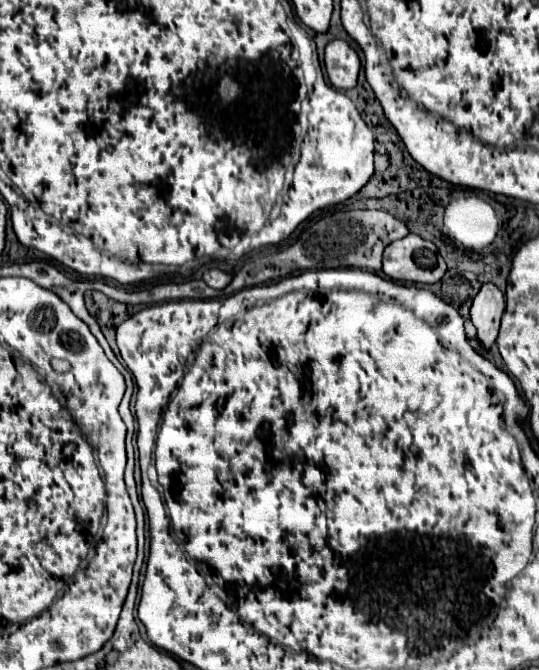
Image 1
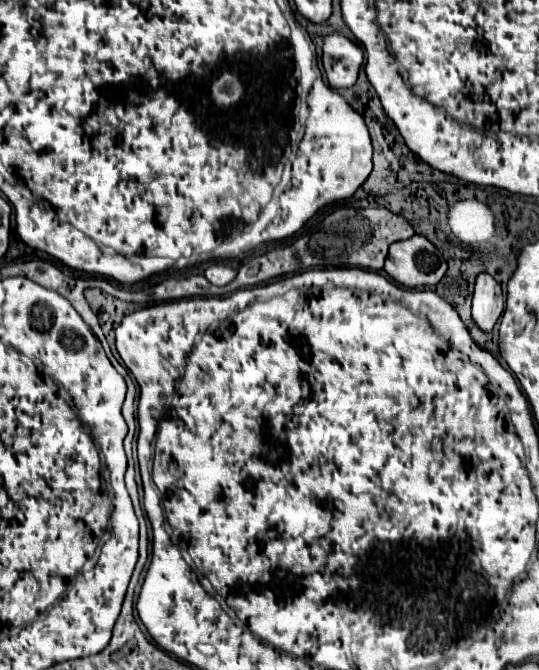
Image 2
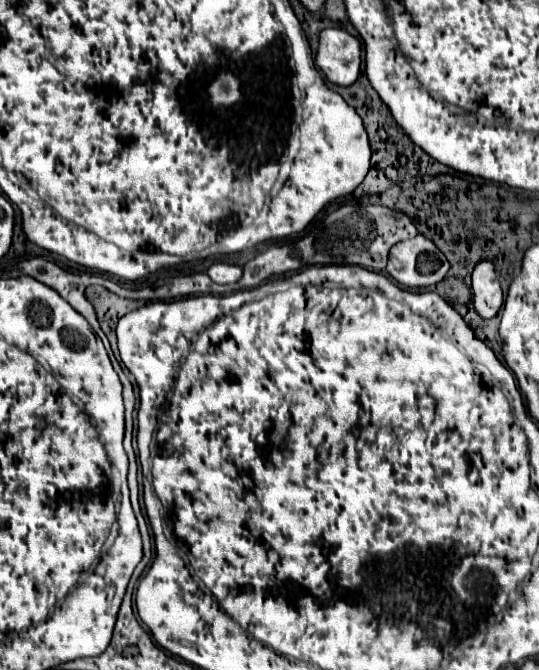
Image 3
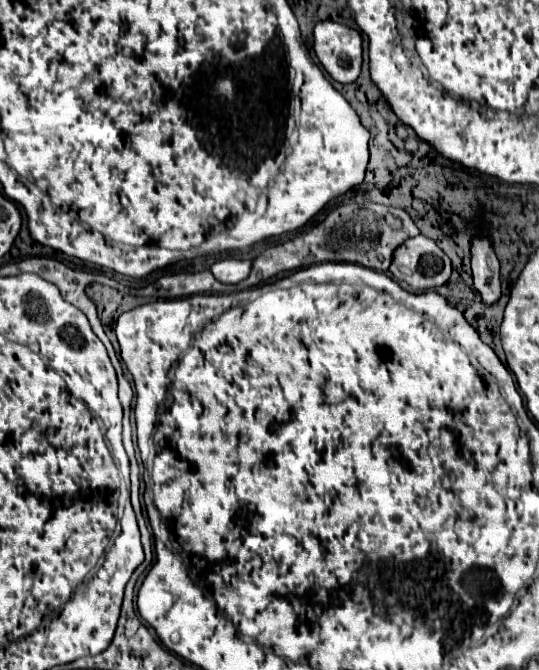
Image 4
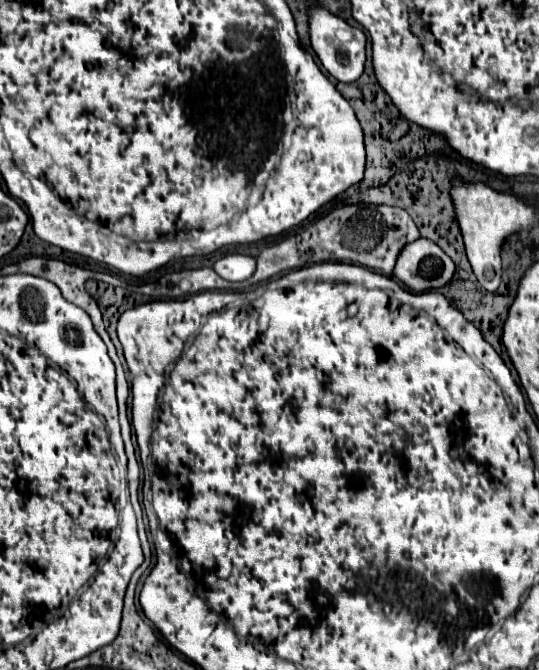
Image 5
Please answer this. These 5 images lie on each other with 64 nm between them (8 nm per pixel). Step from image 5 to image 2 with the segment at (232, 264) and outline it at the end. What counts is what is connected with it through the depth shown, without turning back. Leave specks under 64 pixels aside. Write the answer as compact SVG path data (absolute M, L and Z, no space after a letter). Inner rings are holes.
M210 266L210 268L204 272L204 276L206 276L206 280L208 280L210 284L214 284L214 286L226 286L226 284L230 284L230 282L234 280L236 270L228 268L228 266Z

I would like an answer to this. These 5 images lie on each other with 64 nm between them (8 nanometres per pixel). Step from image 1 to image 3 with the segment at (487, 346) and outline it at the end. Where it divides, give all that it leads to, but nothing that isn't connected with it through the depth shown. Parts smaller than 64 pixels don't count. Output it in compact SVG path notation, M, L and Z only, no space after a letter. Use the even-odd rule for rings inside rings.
M478 262L472 274L472 290L474 290L474 310L482 320L492 320L502 304L504 294L500 282L496 278L492 262Z

